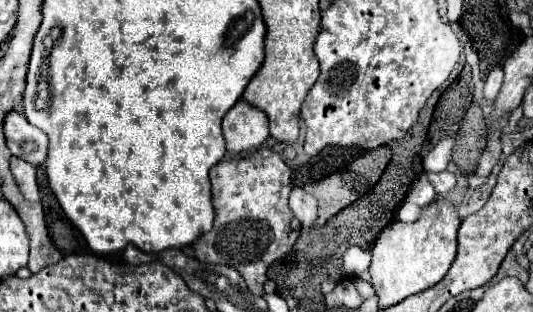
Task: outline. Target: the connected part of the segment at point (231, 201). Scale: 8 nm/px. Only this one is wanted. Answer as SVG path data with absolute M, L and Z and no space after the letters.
M268 148L258 150L250 158L232 158L218 162L210 170L214 224L212 230L192 242L194 256L200 262L218 262L232 266L244 278L248 290L262 296L262 286L268 280L268 266L284 258L298 234L300 224L288 208L292 170L288 164Z

